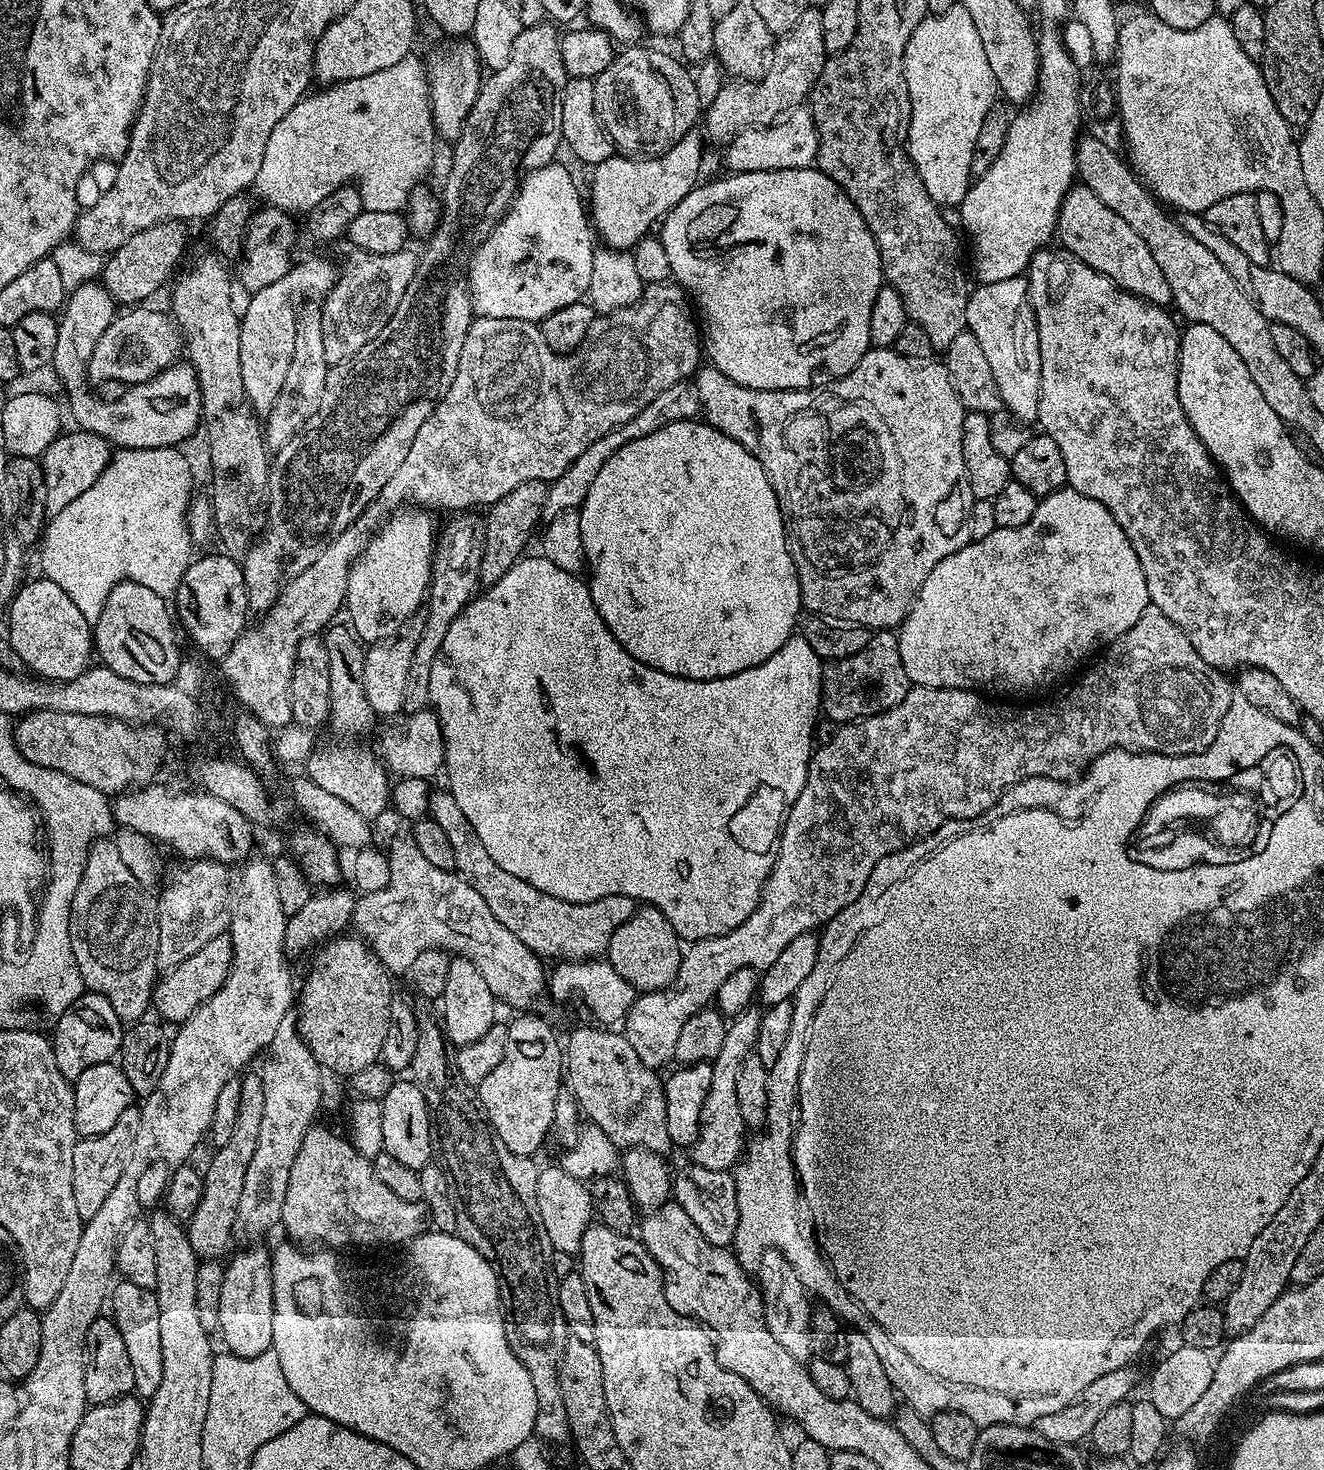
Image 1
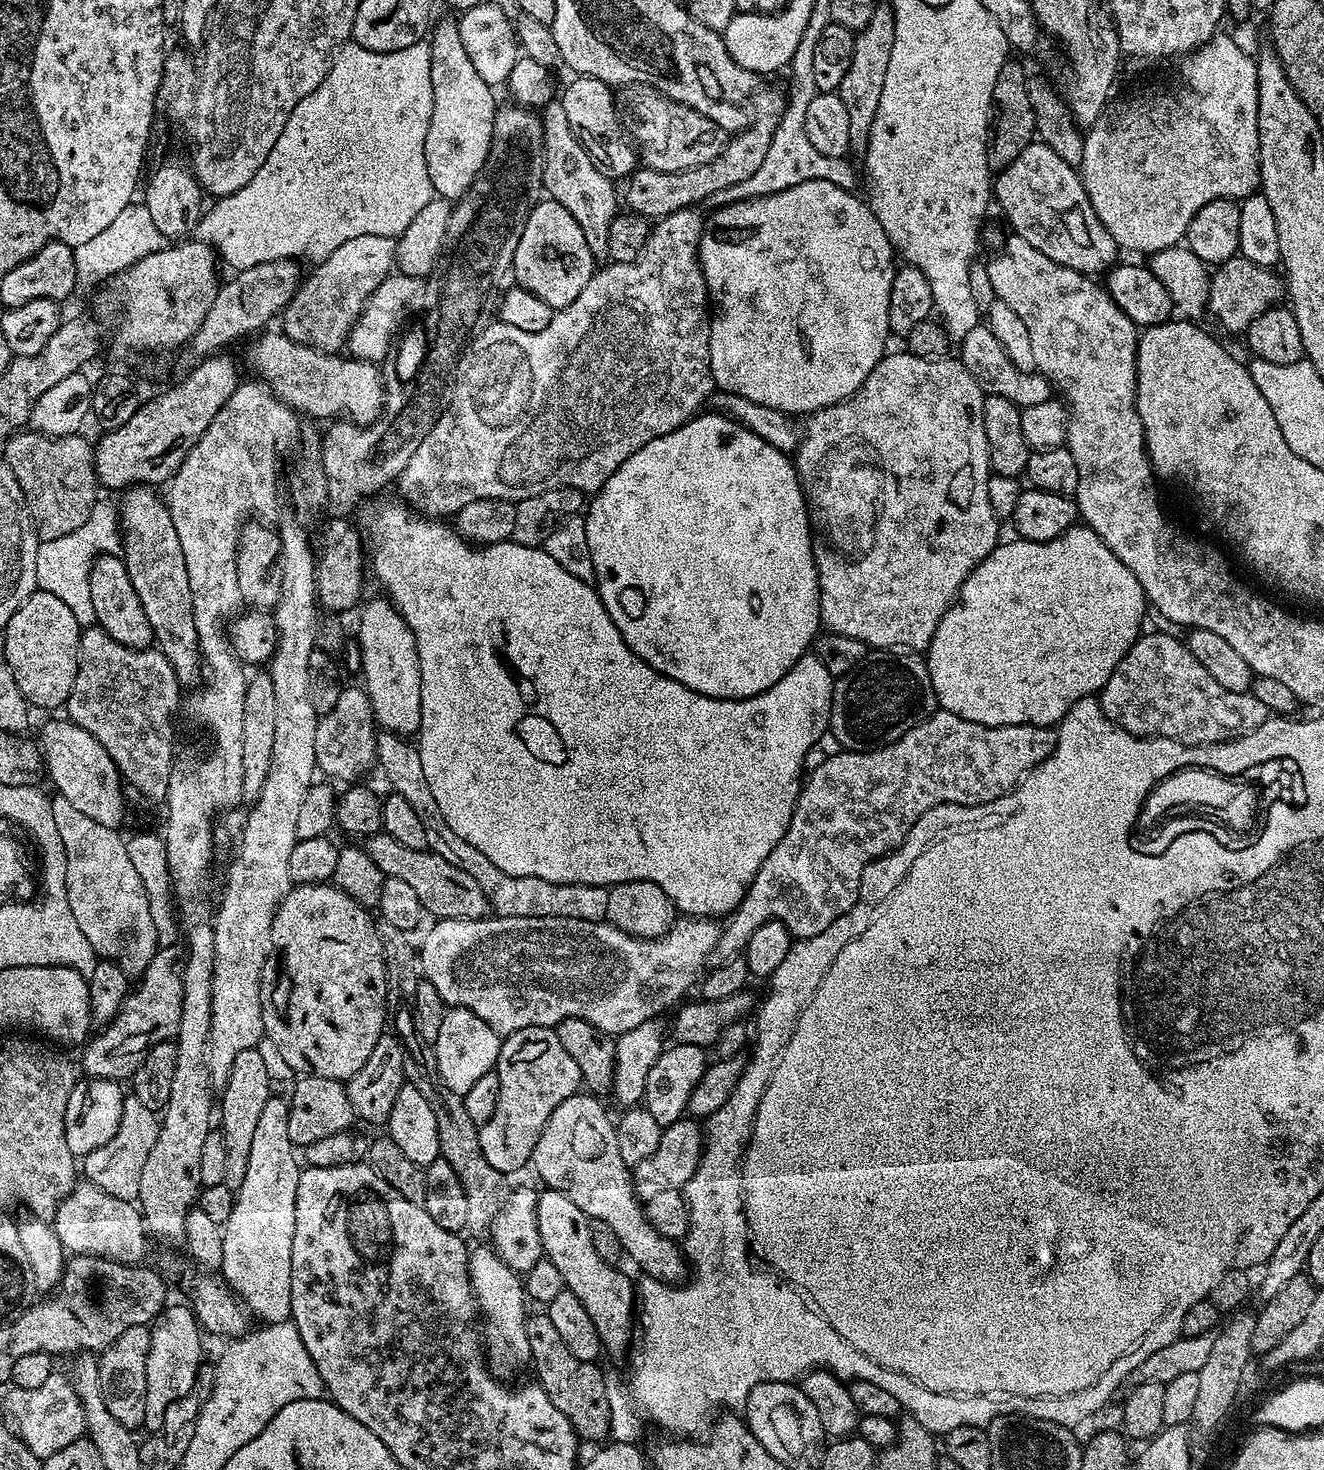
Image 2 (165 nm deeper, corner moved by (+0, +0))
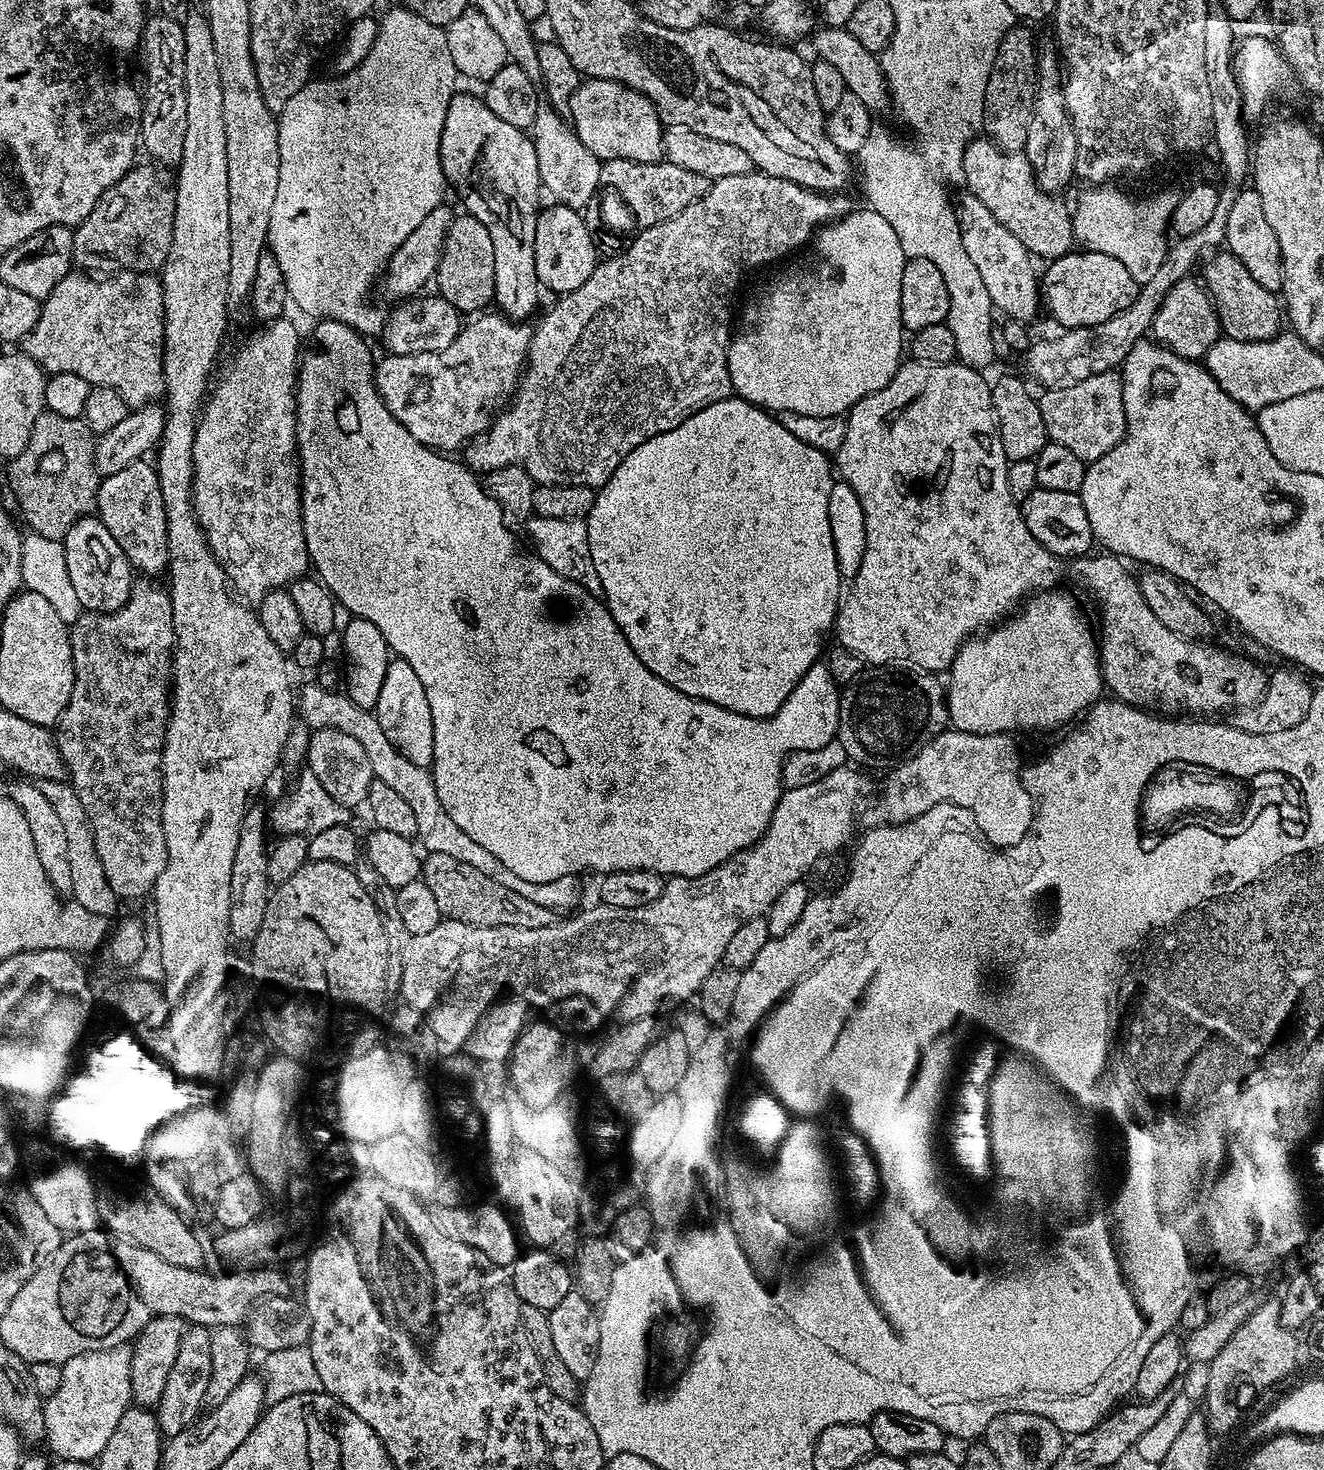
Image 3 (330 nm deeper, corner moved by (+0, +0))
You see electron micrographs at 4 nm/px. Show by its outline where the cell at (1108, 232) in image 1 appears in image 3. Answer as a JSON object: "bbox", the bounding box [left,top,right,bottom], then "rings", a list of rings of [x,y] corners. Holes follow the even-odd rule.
{"bbox":[962,138,1073,262],"rings":[[[987,138],[972,140],[964,151],[962,180],[968,183],[967,191],[978,198],[978,202],[982,202],[982,206],[986,206],[986,210],[990,210],[1033,257],[1041,256],[1042,261],[1049,262],[1073,251],[1069,205],[1067,208],[1059,195],[1043,192],[1037,186],[1034,170],[1023,152],[1004,152]]]}

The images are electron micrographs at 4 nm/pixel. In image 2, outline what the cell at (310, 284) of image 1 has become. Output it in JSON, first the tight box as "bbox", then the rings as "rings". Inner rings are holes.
{"bbox":[282,234,396,354],"rings":[[[361,234],[358,238],[350,238],[350,242],[342,242],[334,254],[330,254],[325,260],[319,261],[312,273],[307,273],[306,279],[301,283],[300,289],[294,294],[287,308],[282,313],[282,331],[284,335],[298,342],[305,349],[312,348],[316,352],[336,354],[348,343],[348,335],[357,318],[362,314],[370,294],[382,286],[387,276],[393,275],[396,268],[396,240],[391,236],[379,236],[378,234]]]}

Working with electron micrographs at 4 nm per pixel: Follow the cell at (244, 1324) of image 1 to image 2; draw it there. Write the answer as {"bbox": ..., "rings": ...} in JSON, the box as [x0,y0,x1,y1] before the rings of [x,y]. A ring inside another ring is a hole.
{"bbox":[219,1094,302,1324],"rings":[[[276,1094],[269,1095],[258,1118],[258,1127],[254,1129],[246,1178],[242,1178],[242,1186],[235,1189],[236,1201],[230,1218],[222,1225],[224,1237],[219,1275],[240,1297],[245,1309],[264,1324],[277,1324],[292,1314],[290,1266],[294,1250],[296,1191],[302,1164],[290,1142],[288,1106],[285,1097],[283,1100]]]}

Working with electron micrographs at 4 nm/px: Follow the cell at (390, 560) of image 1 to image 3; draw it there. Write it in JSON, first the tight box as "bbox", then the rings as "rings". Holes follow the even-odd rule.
{"bbox":[374,658,434,769],"rings":[[[392,658],[386,666],[386,676],[379,691],[374,709],[378,726],[390,738],[390,742],[414,766],[431,769],[434,762],[434,722],[430,718],[430,702],[426,702],[426,690],[422,690],[422,678],[414,674],[414,666],[402,658]]]}

